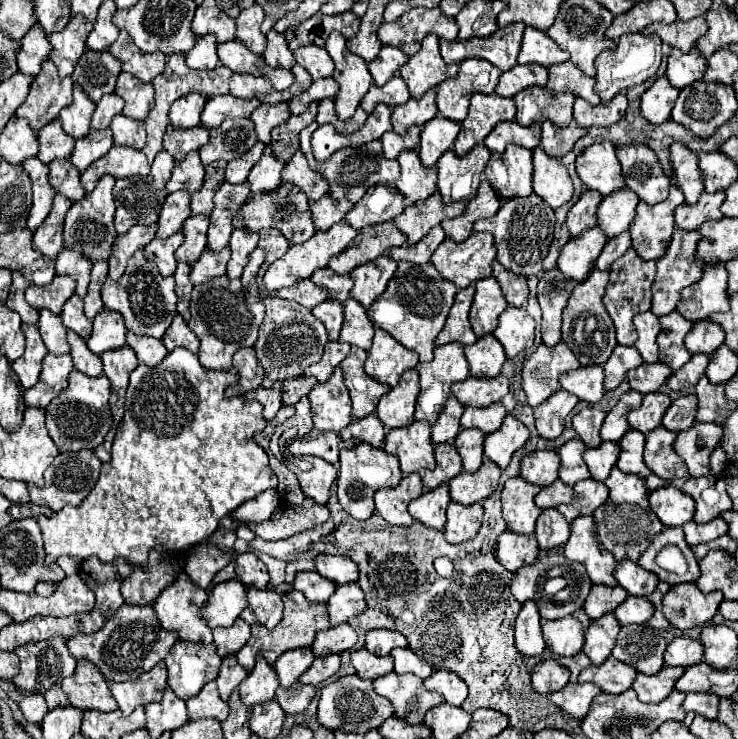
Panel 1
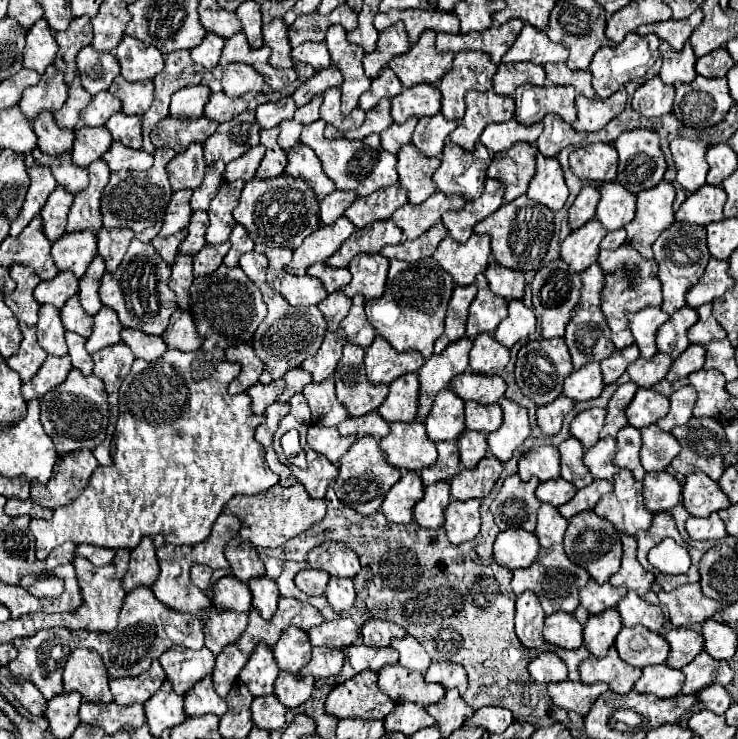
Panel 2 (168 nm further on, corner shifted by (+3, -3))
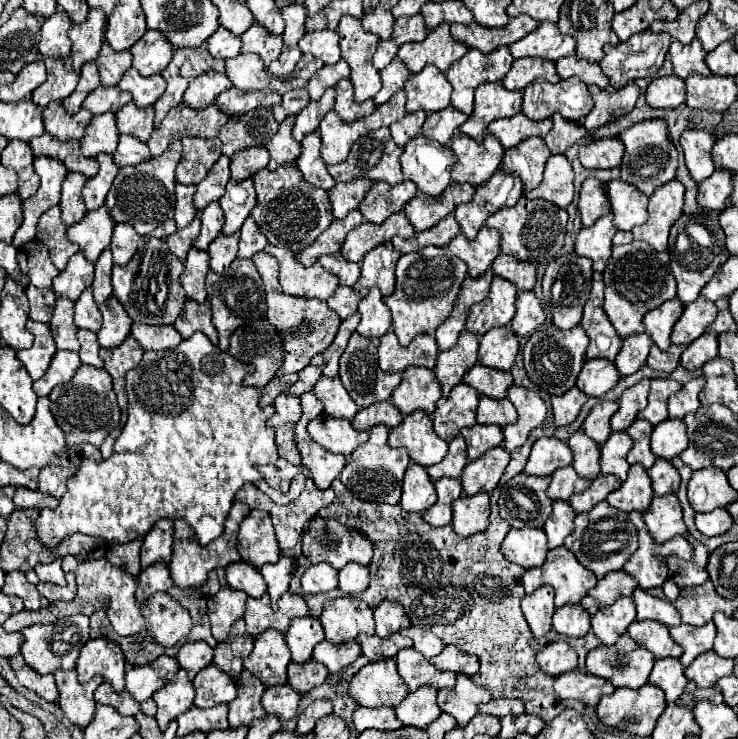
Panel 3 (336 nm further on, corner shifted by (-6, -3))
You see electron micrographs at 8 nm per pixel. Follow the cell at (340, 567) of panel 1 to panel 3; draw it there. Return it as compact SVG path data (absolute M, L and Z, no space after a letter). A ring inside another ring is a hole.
M315 515L309 521L309 525L303 533L303 547L301 549L303 549L303 555L309 559L309 563L313 563L313 565L329 563L335 569L345 567L349 561L369 565L369 561L373 557L373 543L365 533L349 529L349 527L341 525L339 521L335 521L335 519L325 519L321 515Z

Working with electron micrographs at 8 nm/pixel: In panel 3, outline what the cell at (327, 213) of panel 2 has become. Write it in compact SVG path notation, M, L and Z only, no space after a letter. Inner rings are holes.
M351 179L347 183L337 183L335 189L329 191L329 199L333 203L335 219L343 219L351 209L359 207L363 195L371 189L373 181L369 179Z

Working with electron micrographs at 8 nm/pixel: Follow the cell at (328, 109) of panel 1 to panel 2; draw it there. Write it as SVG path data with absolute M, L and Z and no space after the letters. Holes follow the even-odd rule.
M328 89L324 93L324 103L320 107L320 119L324 119L328 125L334 125L336 129L342 127L342 113L340 113L340 89Z

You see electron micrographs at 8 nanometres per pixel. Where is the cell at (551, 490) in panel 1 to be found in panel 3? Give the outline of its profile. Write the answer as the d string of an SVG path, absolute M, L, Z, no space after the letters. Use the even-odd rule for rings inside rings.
M563 467L559 471L555 471L555 475L551 475L551 483L547 489L547 495L551 499L563 499L567 501L573 493L583 491L589 485L587 479L581 479L573 467Z

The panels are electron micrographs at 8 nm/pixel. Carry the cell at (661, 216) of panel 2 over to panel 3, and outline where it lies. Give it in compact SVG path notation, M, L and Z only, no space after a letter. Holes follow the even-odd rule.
M677 179L661 185L649 199L647 223L635 227L633 237L649 243L657 251L665 251L669 229L683 215L683 195L685 187Z

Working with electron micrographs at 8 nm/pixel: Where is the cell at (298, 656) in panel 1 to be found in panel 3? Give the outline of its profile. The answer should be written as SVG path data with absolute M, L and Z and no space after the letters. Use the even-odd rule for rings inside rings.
M307 615L307 617L291 619L291 625L285 633L285 639L287 639L293 661L305 663L311 659L313 647L317 643L321 643L325 639L325 635L323 635L323 627L321 627L319 619L313 619Z

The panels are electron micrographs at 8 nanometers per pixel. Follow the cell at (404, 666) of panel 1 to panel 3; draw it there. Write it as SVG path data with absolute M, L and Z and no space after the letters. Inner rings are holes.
M409 627L409 629L403 629L399 633L405 635L405 637L411 637L413 639L413 647L417 651L421 651L425 655L425 659L431 659L431 657L439 655L441 649L443 649L443 641L437 635L433 635L431 631L427 631L427 629Z

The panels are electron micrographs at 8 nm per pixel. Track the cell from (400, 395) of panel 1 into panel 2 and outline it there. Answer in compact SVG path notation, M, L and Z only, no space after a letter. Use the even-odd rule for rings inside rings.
M406 373L390 383L390 393L378 407L384 421L412 421L418 407L418 373Z

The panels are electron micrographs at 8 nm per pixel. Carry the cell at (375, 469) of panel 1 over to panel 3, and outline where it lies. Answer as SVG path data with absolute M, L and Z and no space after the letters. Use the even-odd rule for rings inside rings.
M375 425L369 429L369 439L351 453L351 461L343 467L339 479L341 483L363 501L379 501L397 505L401 499L401 481L409 467L409 455L403 449L393 449L387 445L387 427Z

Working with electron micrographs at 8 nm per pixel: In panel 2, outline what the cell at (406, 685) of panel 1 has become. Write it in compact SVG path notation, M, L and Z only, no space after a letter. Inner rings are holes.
M388 665L378 671L378 687L394 703L418 703L428 707L444 697L444 687L438 683L426 683L418 671L404 669L400 665Z

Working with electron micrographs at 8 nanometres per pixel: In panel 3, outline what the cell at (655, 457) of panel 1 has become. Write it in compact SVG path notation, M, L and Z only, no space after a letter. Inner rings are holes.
M665 419L663 423L655 425L651 435L651 451L657 457L671 461L675 455L687 449L687 445L689 445L687 427L681 419Z

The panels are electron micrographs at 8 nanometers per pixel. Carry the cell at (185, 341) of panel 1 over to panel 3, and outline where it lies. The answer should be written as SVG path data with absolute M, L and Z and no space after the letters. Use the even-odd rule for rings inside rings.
M205 299L203 303L197 301L187 301L183 311L179 313L179 319L175 321L175 329L183 335L183 339L191 337L195 331L201 331L209 337L213 345L217 345L217 331L211 323L211 303Z

